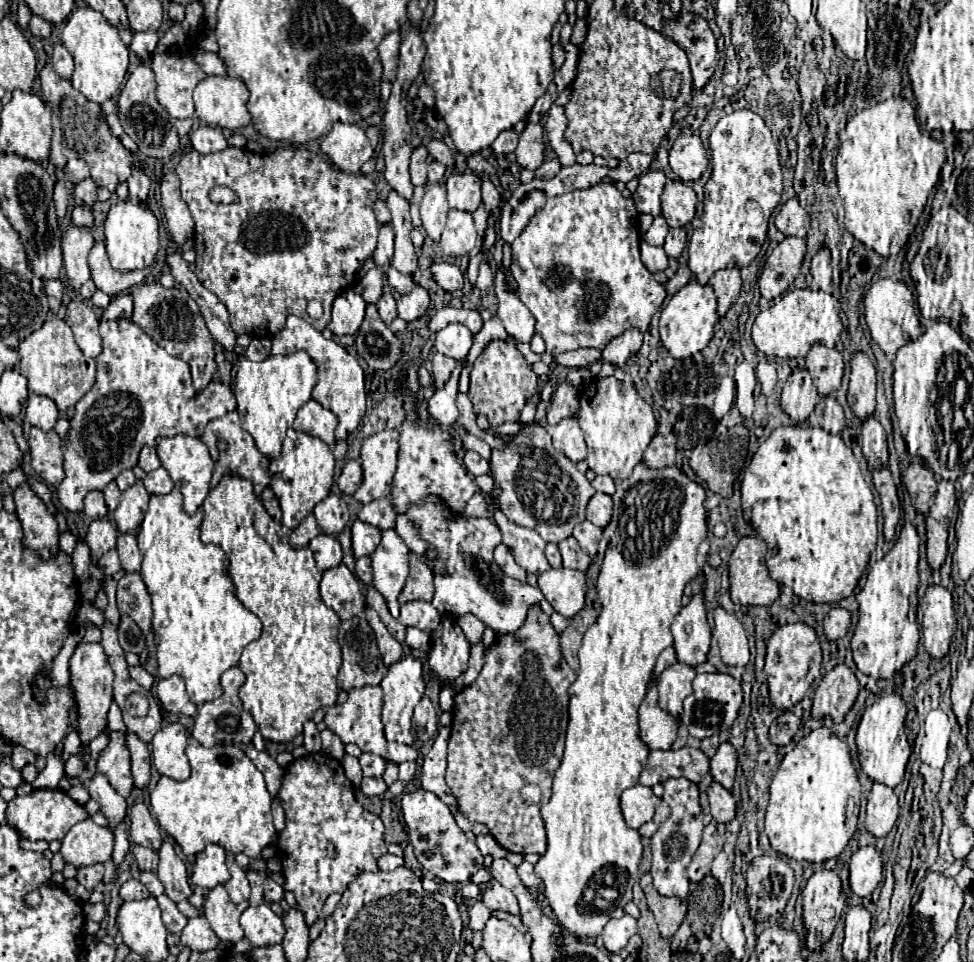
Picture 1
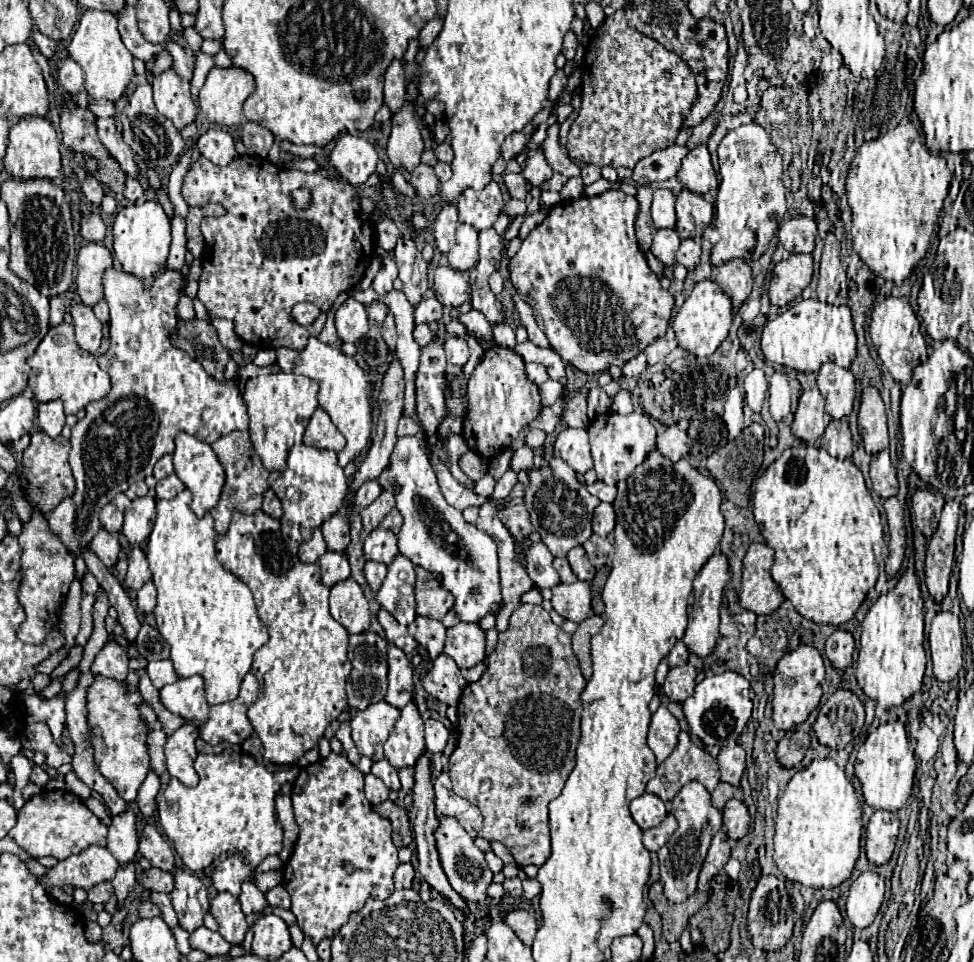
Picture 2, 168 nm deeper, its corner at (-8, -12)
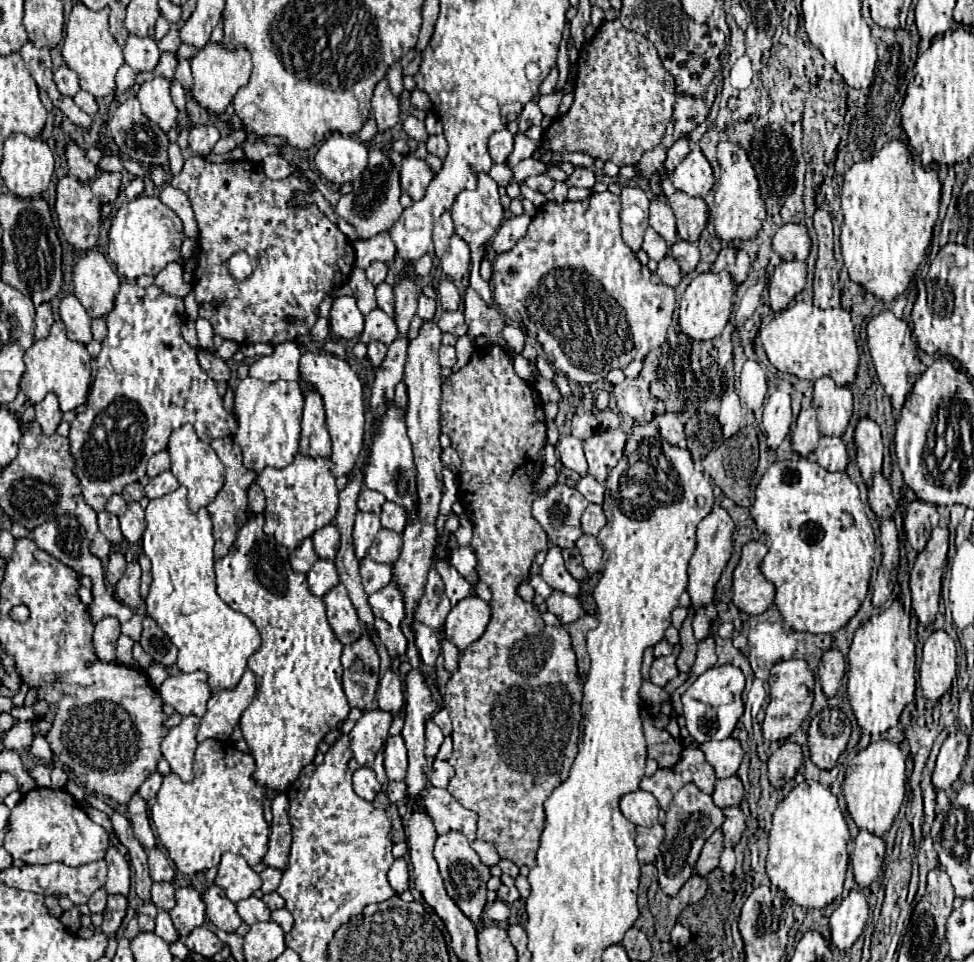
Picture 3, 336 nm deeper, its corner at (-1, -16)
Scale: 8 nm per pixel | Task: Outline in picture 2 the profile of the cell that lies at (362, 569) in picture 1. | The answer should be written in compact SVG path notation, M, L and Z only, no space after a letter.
M366 562L364 566L364 574L366 574L366 582L372 590L378 590L384 576L386 576L386 566L378 564L378 562Z

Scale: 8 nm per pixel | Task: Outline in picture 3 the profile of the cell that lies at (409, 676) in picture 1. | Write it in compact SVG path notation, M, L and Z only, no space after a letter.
M393 736L385 744L385 772L389 780L405 780L407 752L401 736Z

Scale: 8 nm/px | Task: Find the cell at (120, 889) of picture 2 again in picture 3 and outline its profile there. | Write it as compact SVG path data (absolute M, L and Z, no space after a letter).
M109 896L107 898L107 908L103 912L103 924L101 932L113 938L113 934L119 930L123 918L127 914L127 900L123 896Z

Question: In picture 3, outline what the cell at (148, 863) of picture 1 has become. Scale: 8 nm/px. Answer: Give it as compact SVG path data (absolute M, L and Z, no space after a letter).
M169 882L153 884L151 886L151 900L157 908L169 912L175 906L175 886Z

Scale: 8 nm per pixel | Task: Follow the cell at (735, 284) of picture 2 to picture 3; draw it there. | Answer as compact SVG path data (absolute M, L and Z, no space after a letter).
M723 246L711 270L713 272L727 270L727 272L731 272L735 284L741 284L747 278L749 266L751 266L749 254L745 250L739 250L739 248L733 248L733 246Z

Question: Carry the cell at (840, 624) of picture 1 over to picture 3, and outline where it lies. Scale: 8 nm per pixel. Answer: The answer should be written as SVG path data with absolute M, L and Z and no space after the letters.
M827 650L819 662L819 682L827 698L833 698L837 694L843 676L845 676L845 658L841 656L839 650Z

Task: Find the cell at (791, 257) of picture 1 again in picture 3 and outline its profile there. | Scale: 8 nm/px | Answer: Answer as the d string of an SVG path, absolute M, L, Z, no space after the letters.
M799 260L781 262L769 278L769 304L773 312L787 308L793 298L805 288L807 264Z

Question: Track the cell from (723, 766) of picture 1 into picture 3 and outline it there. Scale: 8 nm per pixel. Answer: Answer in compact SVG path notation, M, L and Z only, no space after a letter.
M725 738L725 740L711 740L701 744L701 750L705 752L707 762L713 766L717 778L729 778L733 774L737 774L741 758L743 758L743 750L737 738Z

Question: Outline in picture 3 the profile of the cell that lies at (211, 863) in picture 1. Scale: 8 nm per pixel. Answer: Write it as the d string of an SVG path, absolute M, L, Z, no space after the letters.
M231 852L223 854L215 882L225 890L227 898L233 902L249 898L255 890L261 888L259 874L245 862L243 856Z

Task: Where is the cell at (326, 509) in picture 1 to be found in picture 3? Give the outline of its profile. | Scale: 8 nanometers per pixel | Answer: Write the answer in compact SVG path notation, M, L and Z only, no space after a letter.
M333 524L317 530L313 534L313 546L315 546L315 554L319 558L325 558L325 560L335 560L335 554L337 554L337 548L339 548L339 532Z

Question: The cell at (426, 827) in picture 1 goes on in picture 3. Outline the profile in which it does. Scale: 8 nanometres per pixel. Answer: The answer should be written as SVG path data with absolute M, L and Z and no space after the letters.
M449 832L437 838L435 844L435 852L433 852L437 864L439 864L439 872L441 878L445 882L445 890L451 896L451 900L461 908L461 912L471 920L471 922L479 922L481 912L485 908L485 900L487 900L487 880L491 878L489 874L489 866L485 866L477 852L471 848L469 840L465 840L465 836L461 836L459 832Z

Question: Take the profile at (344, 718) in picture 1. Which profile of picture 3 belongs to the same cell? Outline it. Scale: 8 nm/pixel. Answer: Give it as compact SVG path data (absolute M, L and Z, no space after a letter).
M379 708L363 712L363 716L357 720L353 730L349 732L349 738L353 756L359 766L373 766L375 754L387 740L391 722L393 716L389 712L381 712Z

